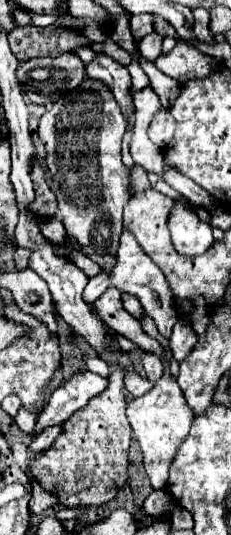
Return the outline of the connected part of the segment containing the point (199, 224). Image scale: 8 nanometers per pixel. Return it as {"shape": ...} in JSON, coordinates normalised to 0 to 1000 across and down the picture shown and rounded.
{"shape":[[[801,370],[758,374],[723,422],[758,467],[775,467],[801,479],[861,479],[922,452],[905,415],[861,411],[853,396],[827,389],[827,381]]]}

